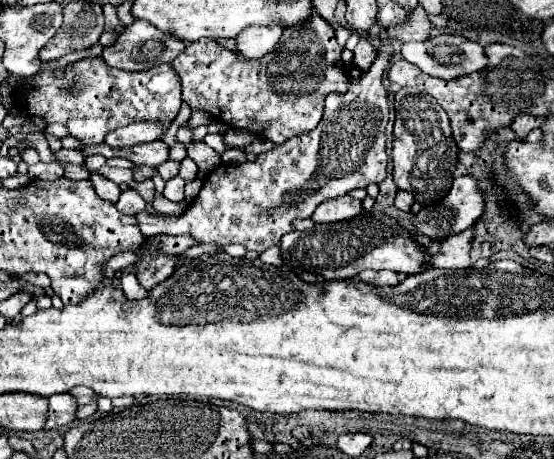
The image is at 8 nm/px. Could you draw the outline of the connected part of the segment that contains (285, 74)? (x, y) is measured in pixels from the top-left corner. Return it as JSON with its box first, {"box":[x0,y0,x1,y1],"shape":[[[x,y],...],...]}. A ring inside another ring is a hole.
{"box":[172,16,348,144],"shape":[[[312,16],[306,24],[286,28],[274,48],[274,52],[260,60],[242,60],[236,52],[220,48],[212,38],[200,38],[190,42],[186,50],[174,58],[172,66],[182,80],[182,98],[190,104],[192,110],[202,110],[210,114],[214,120],[228,124],[230,128],[242,128],[258,138],[272,140],[274,144],[284,144],[288,138],[310,132],[318,126],[324,112],[324,98],[330,92],[344,94],[348,90],[348,74],[342,62],[342,46],[334,38],[334,30],[330,24]]]}

